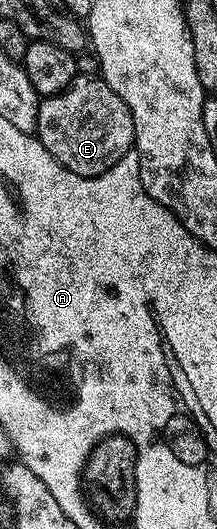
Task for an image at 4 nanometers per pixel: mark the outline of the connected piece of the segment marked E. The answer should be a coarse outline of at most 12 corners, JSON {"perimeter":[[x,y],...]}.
{"perimeter":[[77,73],[47,95],[34,131],[83,178],[136,141],[130,108],[104,78]]}

